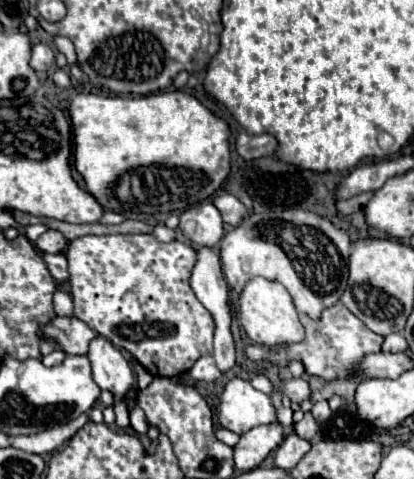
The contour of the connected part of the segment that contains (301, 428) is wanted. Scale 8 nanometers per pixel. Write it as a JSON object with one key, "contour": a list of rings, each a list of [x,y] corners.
{"contour":[[[310,412],[304,414],[304,418],[296,424],[296,434],[298,434],[300,438],[304,438],[304,440],[312,440],[312,438],[316,436],[316,432],[318,432],[318,424],[314,422],[312,414],[310,414]]]}

